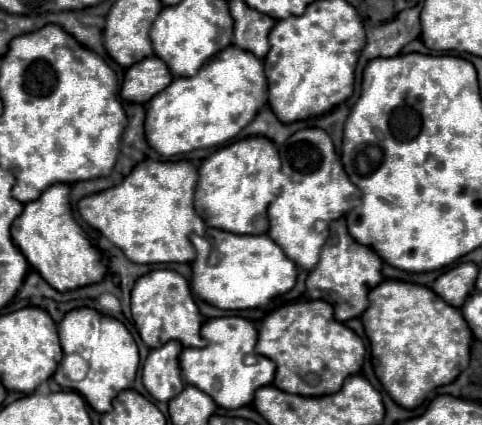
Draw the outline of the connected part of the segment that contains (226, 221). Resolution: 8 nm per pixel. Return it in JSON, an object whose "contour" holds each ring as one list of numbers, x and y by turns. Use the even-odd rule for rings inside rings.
{"contour":[[248,136,230,142,210,154,200,166,200,178,194,192,194,208,206,226,234,234,266,234,268,204,282,188,282,162,276,146,266,136]]}

